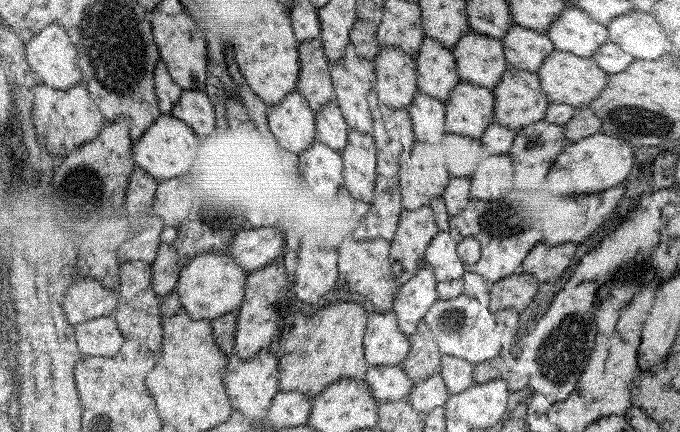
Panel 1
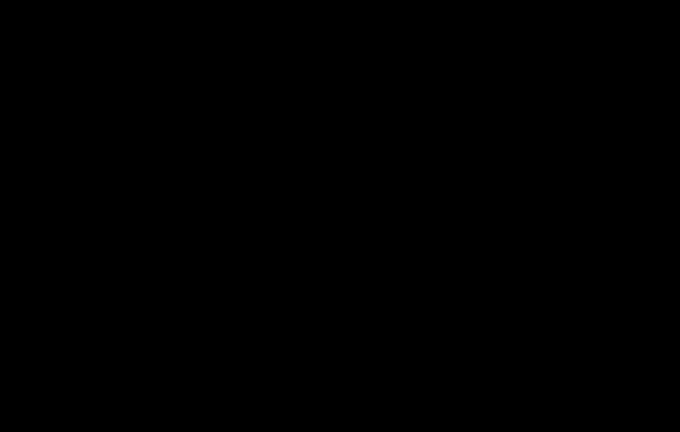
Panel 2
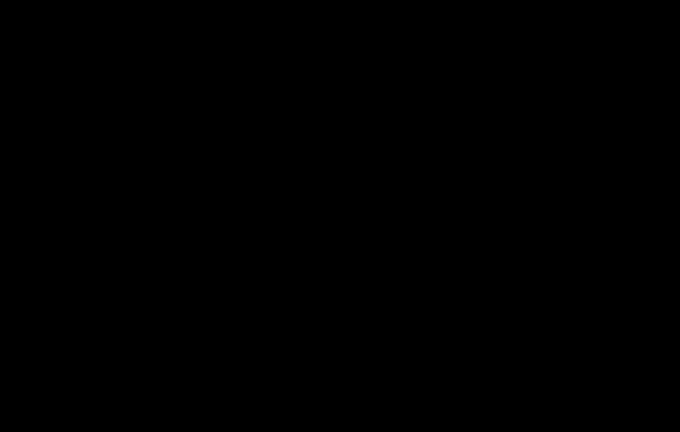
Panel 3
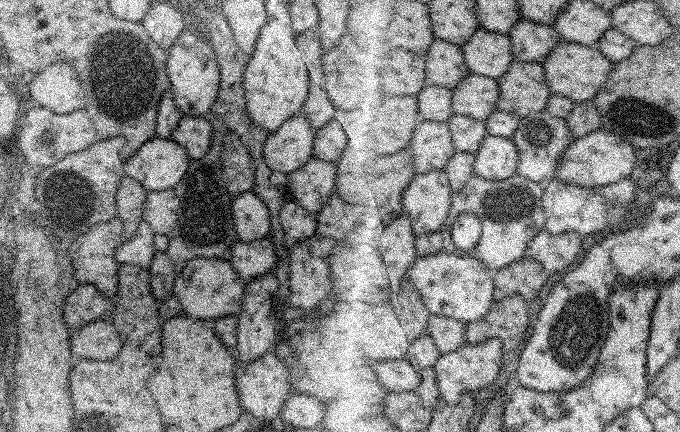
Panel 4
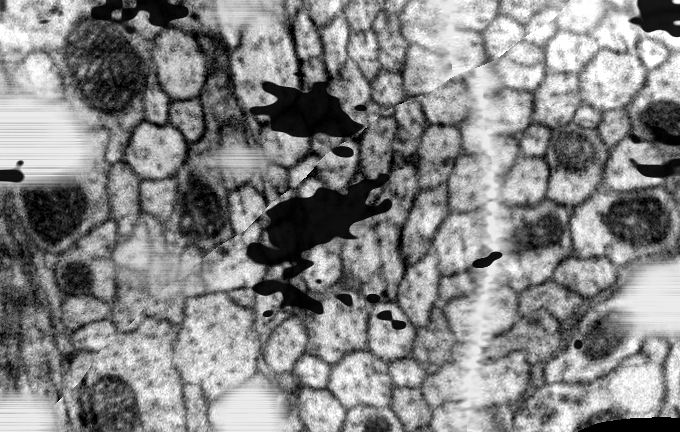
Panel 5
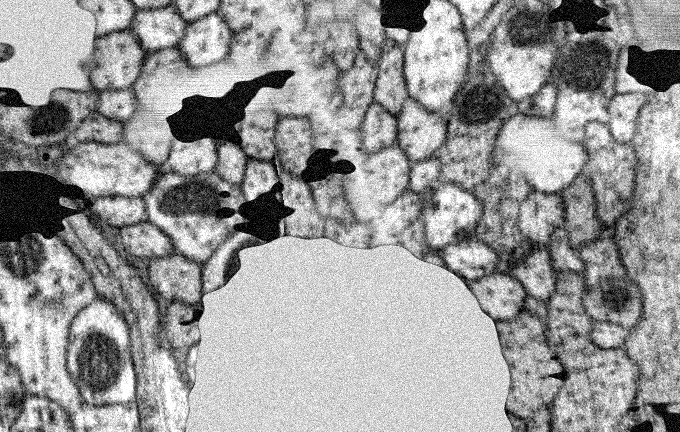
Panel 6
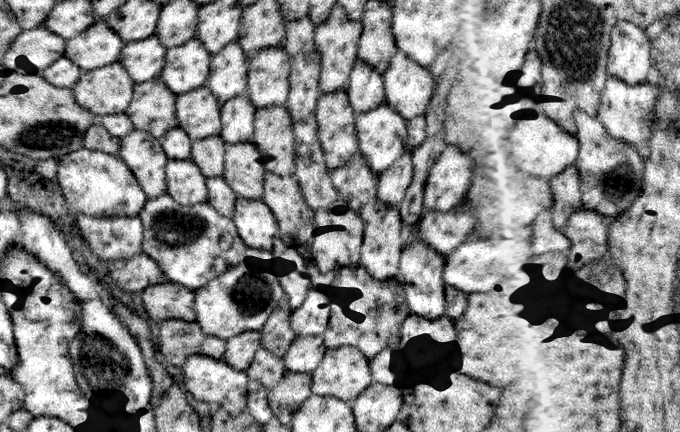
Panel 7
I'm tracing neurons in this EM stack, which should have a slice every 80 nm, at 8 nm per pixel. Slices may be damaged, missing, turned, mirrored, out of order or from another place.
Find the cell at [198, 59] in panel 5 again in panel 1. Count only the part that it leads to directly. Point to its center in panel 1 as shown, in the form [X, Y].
[178, 35]

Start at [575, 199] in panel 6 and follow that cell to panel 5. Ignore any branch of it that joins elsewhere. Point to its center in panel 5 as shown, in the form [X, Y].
[125, 185]

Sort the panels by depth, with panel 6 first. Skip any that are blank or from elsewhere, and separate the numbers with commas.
6, 7, 1, 4, 5

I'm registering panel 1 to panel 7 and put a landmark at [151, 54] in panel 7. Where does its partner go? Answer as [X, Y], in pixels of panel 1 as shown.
[510, 40]

